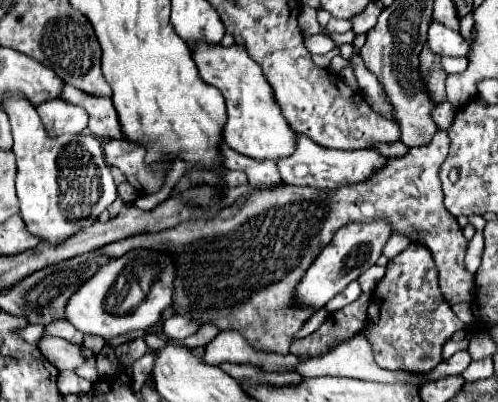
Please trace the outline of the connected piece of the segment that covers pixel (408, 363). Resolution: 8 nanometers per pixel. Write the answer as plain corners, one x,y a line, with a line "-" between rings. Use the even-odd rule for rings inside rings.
408,245
388,263
386,275
374,289
372,305
368,307
368,329
364,333
372,343
376,363
382,369
428,373
442,361
442,345
458,329
464,329
464,323
452,313
440,293
432,255
422,245

